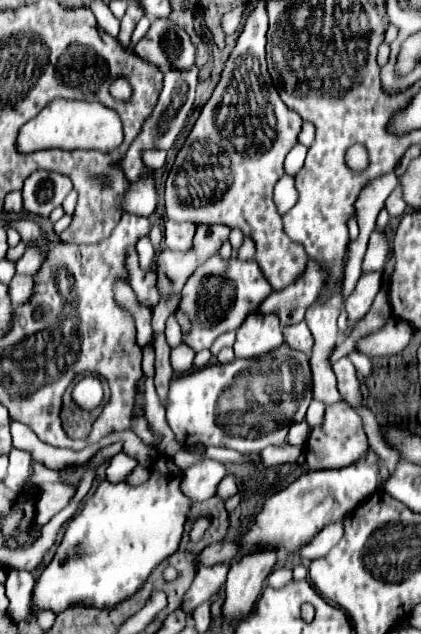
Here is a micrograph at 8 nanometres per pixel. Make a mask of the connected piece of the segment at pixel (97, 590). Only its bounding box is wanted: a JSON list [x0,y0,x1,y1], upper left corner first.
[31,457,193,611]

